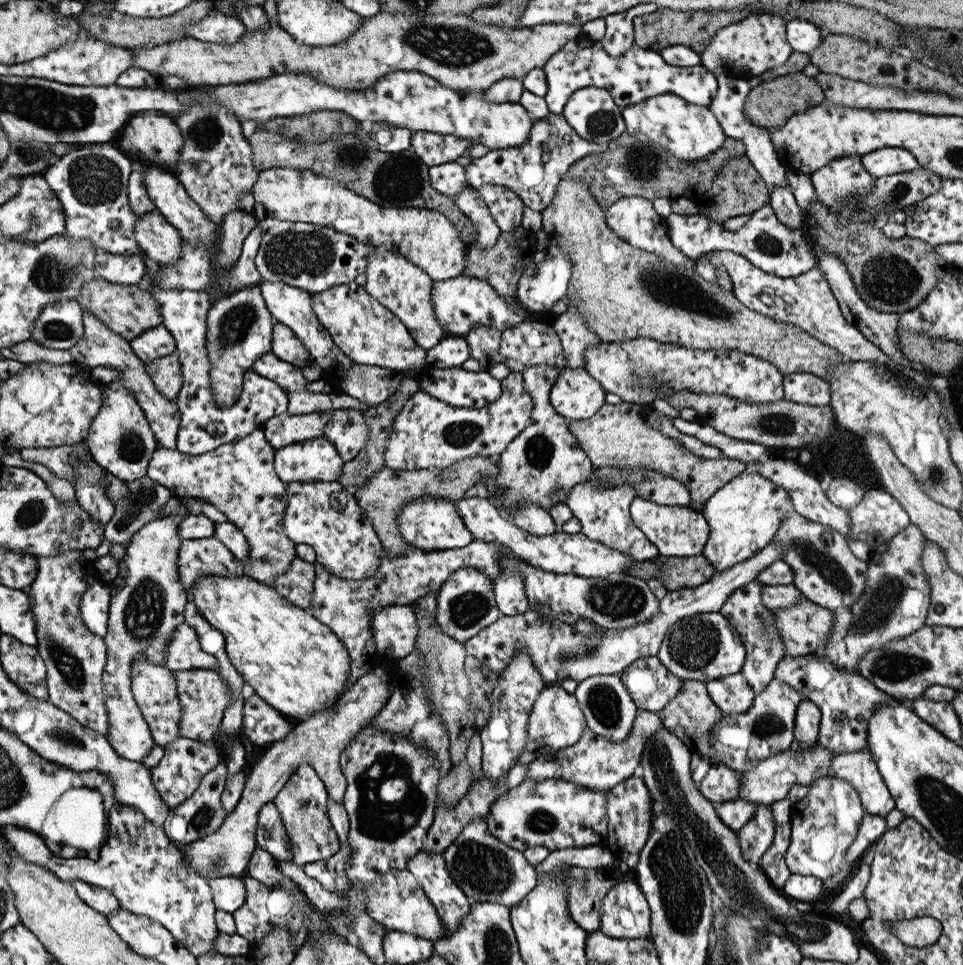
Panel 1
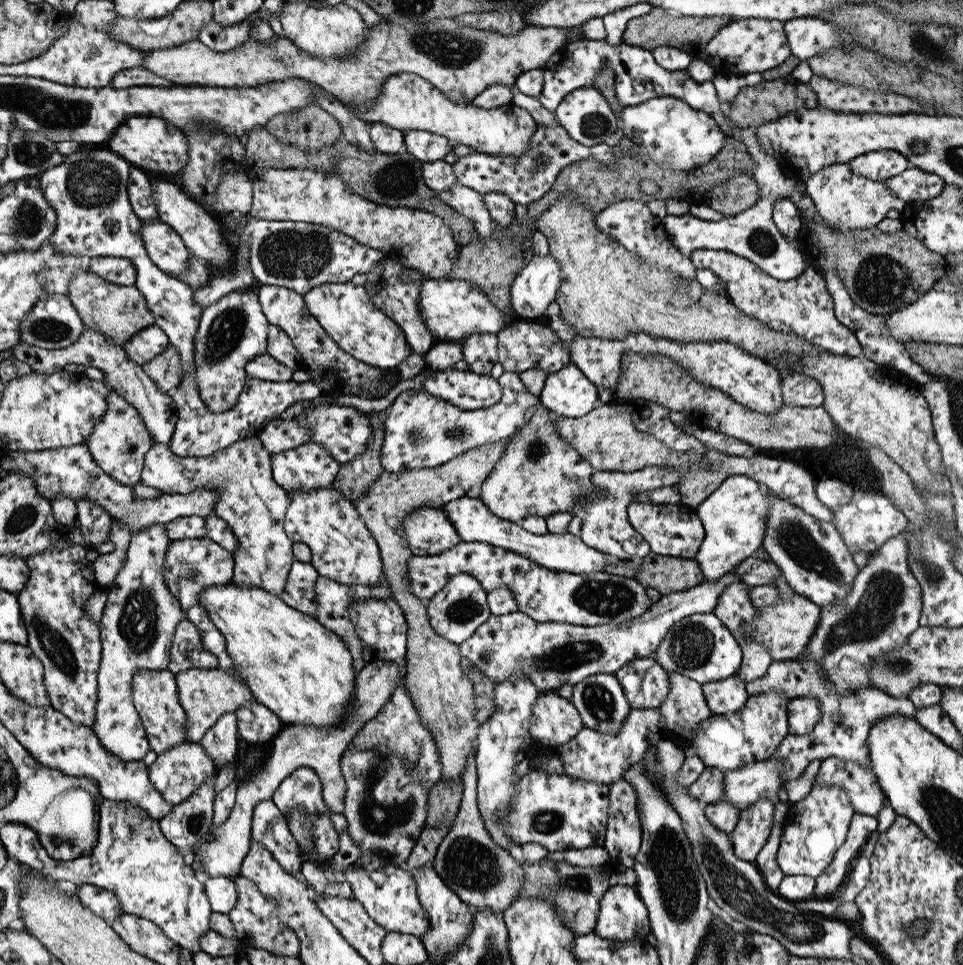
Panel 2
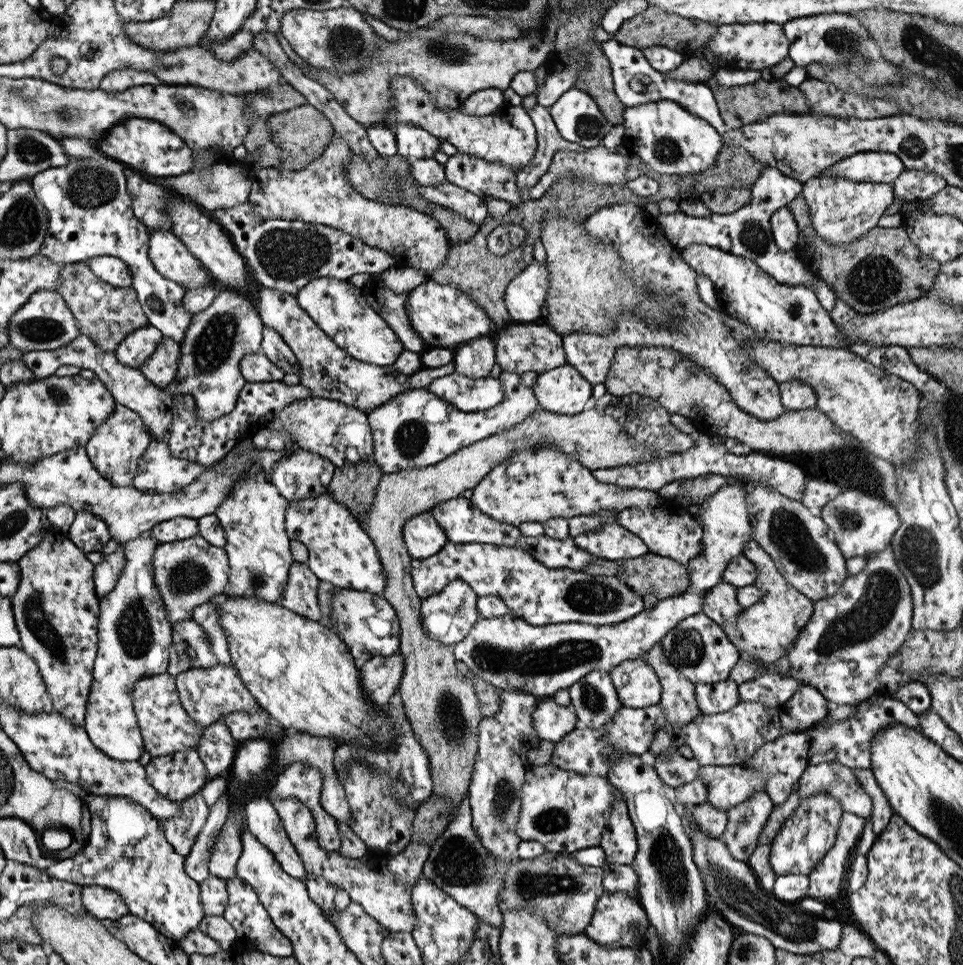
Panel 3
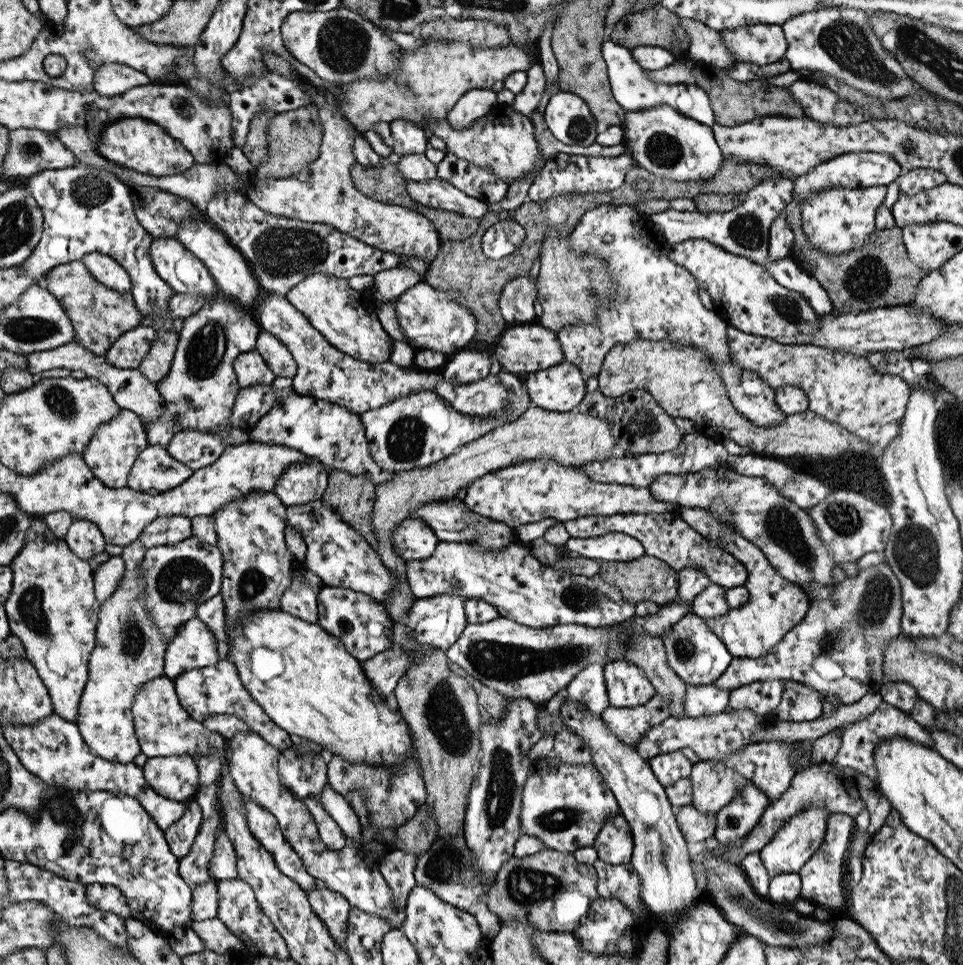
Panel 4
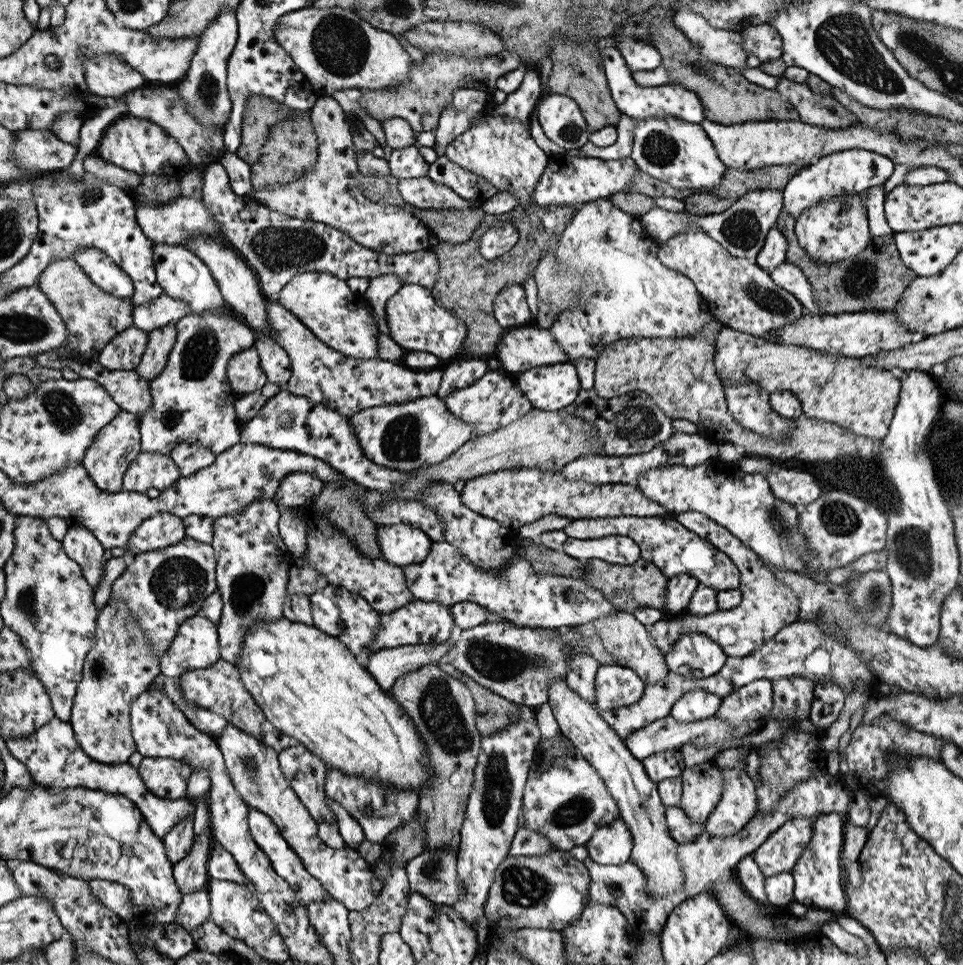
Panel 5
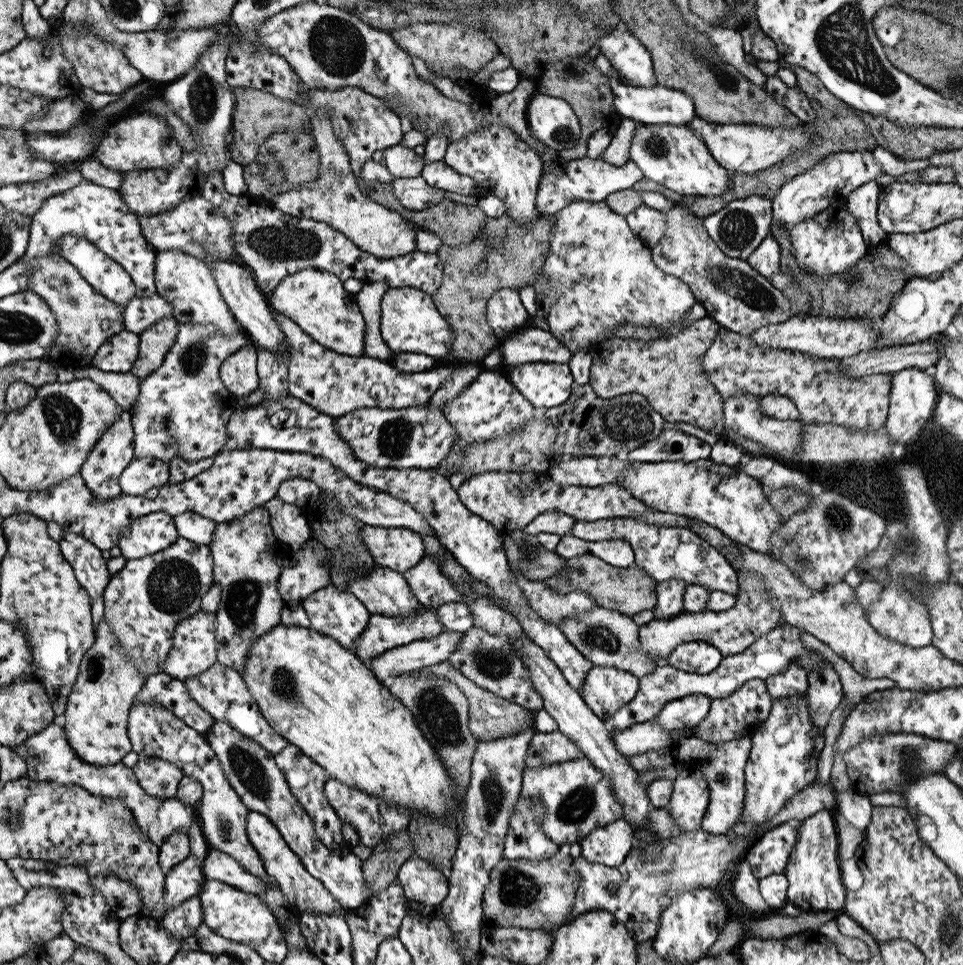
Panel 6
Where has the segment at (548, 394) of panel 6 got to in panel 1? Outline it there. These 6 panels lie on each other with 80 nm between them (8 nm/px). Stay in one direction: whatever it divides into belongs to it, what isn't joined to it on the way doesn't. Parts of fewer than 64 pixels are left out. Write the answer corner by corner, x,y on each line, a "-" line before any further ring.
564,367
551,386
550,402
566,419
584,420
593,417
605,403
605,390
585,368

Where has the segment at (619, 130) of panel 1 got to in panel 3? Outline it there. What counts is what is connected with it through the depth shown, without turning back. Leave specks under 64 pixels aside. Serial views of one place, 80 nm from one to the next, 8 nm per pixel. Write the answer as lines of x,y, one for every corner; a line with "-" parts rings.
577,87
567,90
550,107
550,116
562,138
594,148
601,144
608,130
614,126
606,120
597,102

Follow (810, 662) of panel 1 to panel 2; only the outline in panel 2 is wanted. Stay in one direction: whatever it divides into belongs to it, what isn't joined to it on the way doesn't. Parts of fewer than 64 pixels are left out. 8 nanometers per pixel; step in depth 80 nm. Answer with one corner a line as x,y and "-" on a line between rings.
787,659
786,661
774,661
770,664
764,678
746,682
746,693
751,696
776,691
780,695
786,695
788,699
810,696
810,698
820,702
821,716
818,718
814,730
806,736
788,733
784,742
778,745
767,758
779,760
785,766
785,771
782,772
784,787
778,792
778,801
784,803
788,801
785,783
800,777
812,760
823,760
834,756
842,760
859,762
859,764
869,764
868,736
870,729
882,718
888,718
895,714
901,714
906,718
915,718
916,716
917,709
910,700
894,698
875,687
860,689
860,691
850,695
838,695
836,685
826,681
826,678
828,675
822,671
820,664

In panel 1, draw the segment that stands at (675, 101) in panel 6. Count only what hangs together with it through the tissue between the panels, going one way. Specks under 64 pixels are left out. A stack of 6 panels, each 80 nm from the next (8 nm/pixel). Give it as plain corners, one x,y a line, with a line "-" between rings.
585,37
574,38
567,42
546,61
546,64
541,69
544,70
547,80
547,91
543,97
549,110
554,114
561,114
568,97
577,90
586,87
606,89
613,96
614,102
617,102
617,105
622,107
638,104
647,98
666,94
667,92
677,94
690,104
709,107
718,90
718,76
710,72
702,64
691,67
670,66
659,52
636,46
624,52
623,55
615,57
604,50
600,41
588,40

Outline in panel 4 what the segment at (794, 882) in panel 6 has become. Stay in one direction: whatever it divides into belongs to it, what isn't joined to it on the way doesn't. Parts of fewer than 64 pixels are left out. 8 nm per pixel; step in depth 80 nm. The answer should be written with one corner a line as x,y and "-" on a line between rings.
832,813
825,822
824,842
797,872
801,878
800,896
816,906
839,910
844,900
844,859
850,846
852,831
856,829
855,820
849,814

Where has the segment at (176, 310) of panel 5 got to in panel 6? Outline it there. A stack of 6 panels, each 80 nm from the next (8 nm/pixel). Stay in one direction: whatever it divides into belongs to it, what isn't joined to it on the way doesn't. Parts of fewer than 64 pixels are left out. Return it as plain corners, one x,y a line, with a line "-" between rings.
159,294
150,297
134,297
125,305
125,330
138,335
146,328
160,322
166,316
174,318
171,302

